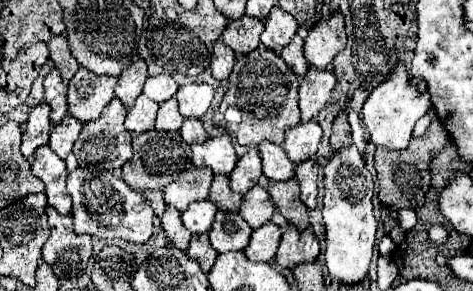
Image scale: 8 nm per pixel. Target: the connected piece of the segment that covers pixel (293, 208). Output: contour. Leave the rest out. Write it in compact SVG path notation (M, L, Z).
M290 178L286 182L268 182L268 192L274 202L274 206L282 212L282 216L298 226L298 230L308 228L308 208L300 200L300 186L296 178Z

